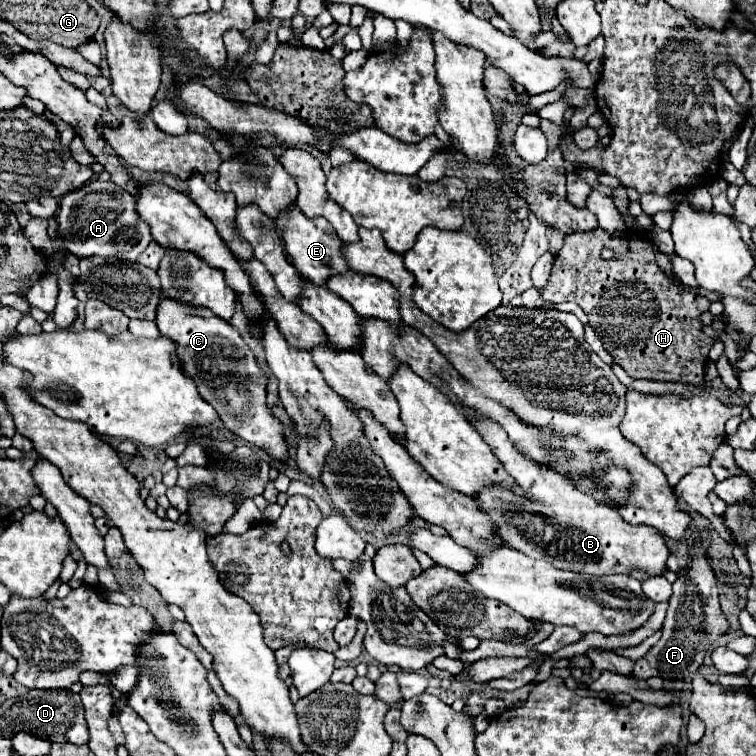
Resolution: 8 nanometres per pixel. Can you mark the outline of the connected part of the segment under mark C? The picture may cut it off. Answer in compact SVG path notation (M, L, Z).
M164 298L158 306L156 326L160 334L174 340L180 358L180 368L196 382L200 396L218 412L224 428L238 438L262 448L278 462L288 460L288 442L284 438L282 422L266 406L268 378L256 364L254 354L226 320L206 312L206 308L194 308Z

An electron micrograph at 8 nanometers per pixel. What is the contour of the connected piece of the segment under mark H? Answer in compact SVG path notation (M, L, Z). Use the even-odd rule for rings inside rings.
M600 228L592 232L568 234L560 254L554 260L550 282L542 292L546 302L576 302L582 310L588 312L588 322L604 340L606 350L620 364L628 376L660 380L660 382L680 382L680 384L704 384L704 366L708 362L710 344L714 338L702 332L702 312L710 310L710 300L700 296L696 288L684 286L674 274L668 276L656 264L658 246L648 238L648 232L628 228L626 236L610 236ZM602 248L620 248L620 260L602 260Z

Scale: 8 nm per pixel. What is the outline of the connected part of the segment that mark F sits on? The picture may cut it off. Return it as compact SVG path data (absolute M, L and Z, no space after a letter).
M702 554L690 558L690 570L686 574L680 572L668 604L670 608L662 626L662 638L650 648L644 658L634 664L634 678L648 680L652 676L660 676L664 680L680 680L694 674L702 666L704 656L712 644L730 630L730 622L724 620L724 614L720 610L716 576L710 570L710 560Z

